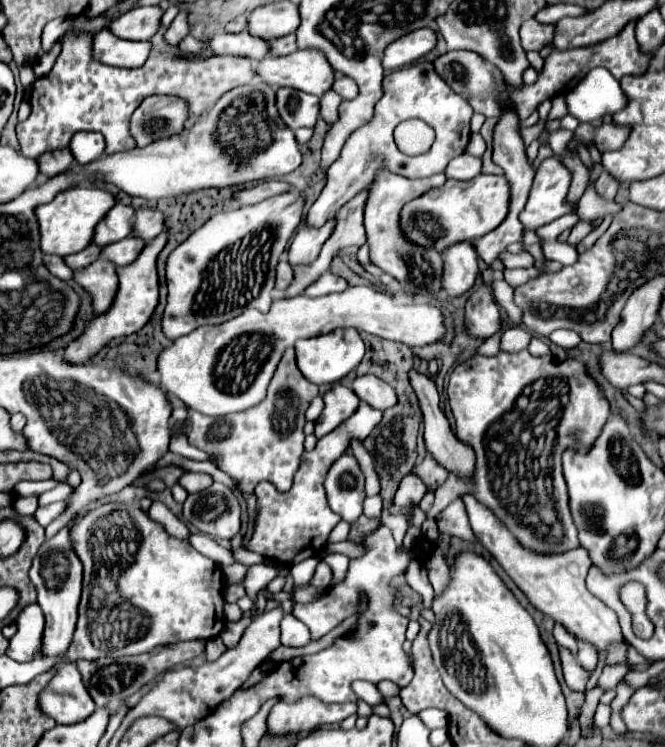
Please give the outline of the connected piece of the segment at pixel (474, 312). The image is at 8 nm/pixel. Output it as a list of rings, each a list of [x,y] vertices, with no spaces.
[[[487,268],[481,278],[483,278],[483,286],[477,288],[465,304],[465,318],[467,318],[467,326],[469,326],[469,334],[473,334],[475,338],[489,338],[493,336],[499,328],[501,328],[501,316],[499,316],[499,306],[495,302],[493,296],[493,288],[491,282],[499,280],[503,277],[503,271],[491,270]]]

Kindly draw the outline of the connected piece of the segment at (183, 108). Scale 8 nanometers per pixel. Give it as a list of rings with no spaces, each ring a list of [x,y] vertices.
[[[149,96],[131,118],[131,134],[137,140],[137,146],[147,146],[153,140],[179,134],[185,128],[187,114],[187,102],[181,98]]]

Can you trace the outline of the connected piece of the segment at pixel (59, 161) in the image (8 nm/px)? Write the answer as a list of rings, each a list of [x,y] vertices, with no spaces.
[[[61,148],[61,150],[53,150],[53,152],[45,152],[39,158],[39,166],[41,166],[41,174],[45,174],[47,178],[65,172],[71,164],[75,162],[73,154],[69,148]]]

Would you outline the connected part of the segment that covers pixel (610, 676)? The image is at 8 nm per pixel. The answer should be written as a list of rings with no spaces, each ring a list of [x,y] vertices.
[[[613,664],[613,666],[605,666],[601,676],[599,676],[599,686],[605,690],[613,690],[617,686],[617,682],[629,672],[629,664]]]

